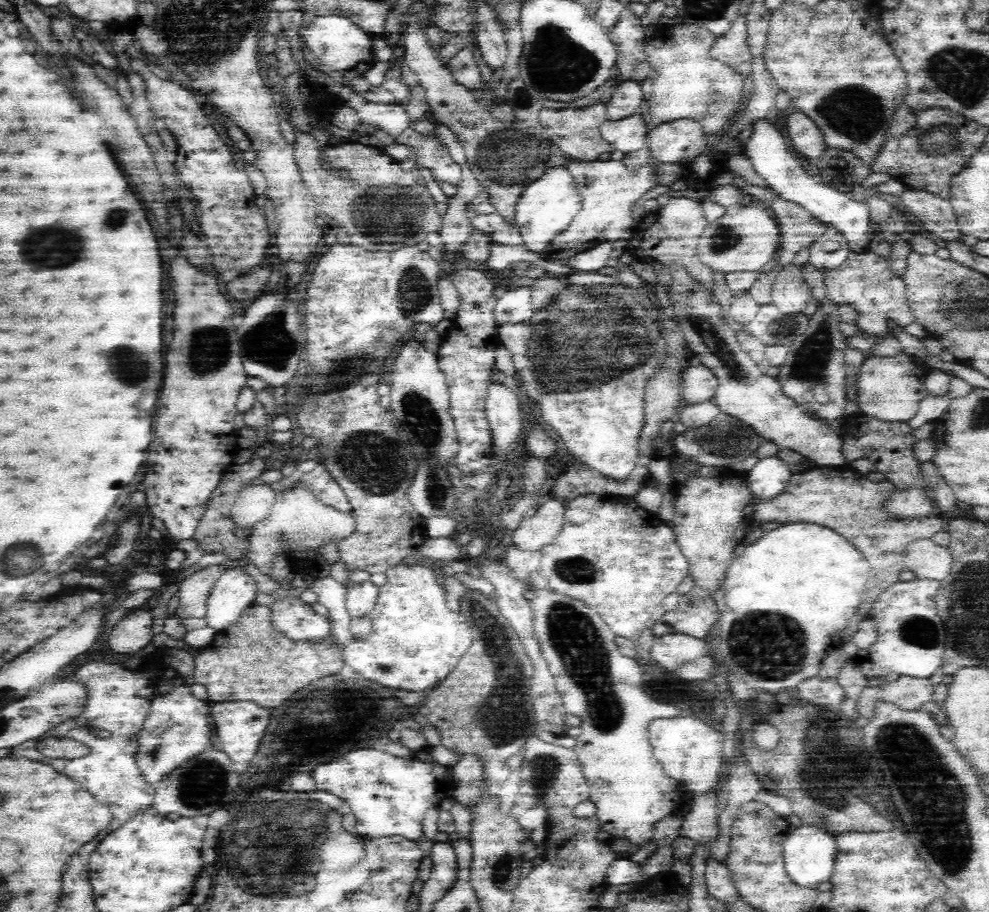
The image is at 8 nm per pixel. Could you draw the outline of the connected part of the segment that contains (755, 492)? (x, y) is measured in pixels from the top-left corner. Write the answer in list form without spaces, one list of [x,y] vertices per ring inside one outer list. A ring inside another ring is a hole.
[[[778,456],[762,458],[750,474],[746,474],[746,488],[756,500],[768,502],[772,498],[780,498],[780,494],[788,490],[792,476],[790,464],[782,462]]]

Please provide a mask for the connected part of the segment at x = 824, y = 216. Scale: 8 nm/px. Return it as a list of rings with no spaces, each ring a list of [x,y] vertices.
[[[758,120],[752,124],[752,138],[746,144],[746,156],[754,164],[756,172],[776,190],[784,200],[790,200],[792,204],[802,206],[806,212],[810,212],[816,220],[824,222],[830,228],[838,228],[844,238],[848,240],[848,246],[852,252],[862,252],[868,250],[868,240],[870,240],[870,208],[866,202],[856,202],[850,194],[844,190],[834,190],[830,186],[820,184],[818,178],[806,174],[804,162],[794,154],[786,138],[780,134],[780,130],[774,124],[768,124],[766,120]]]

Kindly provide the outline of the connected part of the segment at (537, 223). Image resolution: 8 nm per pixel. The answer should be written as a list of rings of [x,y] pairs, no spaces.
[[[562,166],[550,168],[542,178],[532,182],[522,194],[522,198],[518,200],[516,222],[524,246],[540,256],[546,248],[554,244],[554,238],[562,236],[566,228],[570,228],[570,222],[580,214],[580,210],[582,210],[582,196],[578,192],[578,184],[572,178],[572,172]]]

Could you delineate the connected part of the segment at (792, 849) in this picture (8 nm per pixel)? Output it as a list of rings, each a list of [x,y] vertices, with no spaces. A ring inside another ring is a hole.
[[[824,822],[820,824],[802,824],[798,828],[790,826],[784,838],[784,864],[786,864],[786,874],[794,884],[802,888],[818,888],[824,882],[830,882],[838,858],[838,832],[830,832]]]

